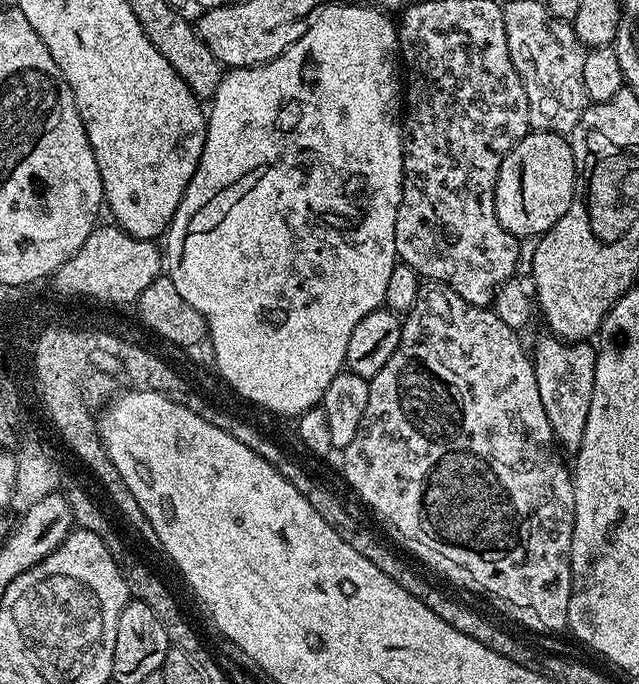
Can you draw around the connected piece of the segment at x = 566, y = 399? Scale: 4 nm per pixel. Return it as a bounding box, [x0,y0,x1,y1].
[532,334,596,453]

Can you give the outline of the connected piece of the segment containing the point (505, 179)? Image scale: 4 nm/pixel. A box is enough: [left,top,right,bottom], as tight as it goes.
[496,130,576,238]

